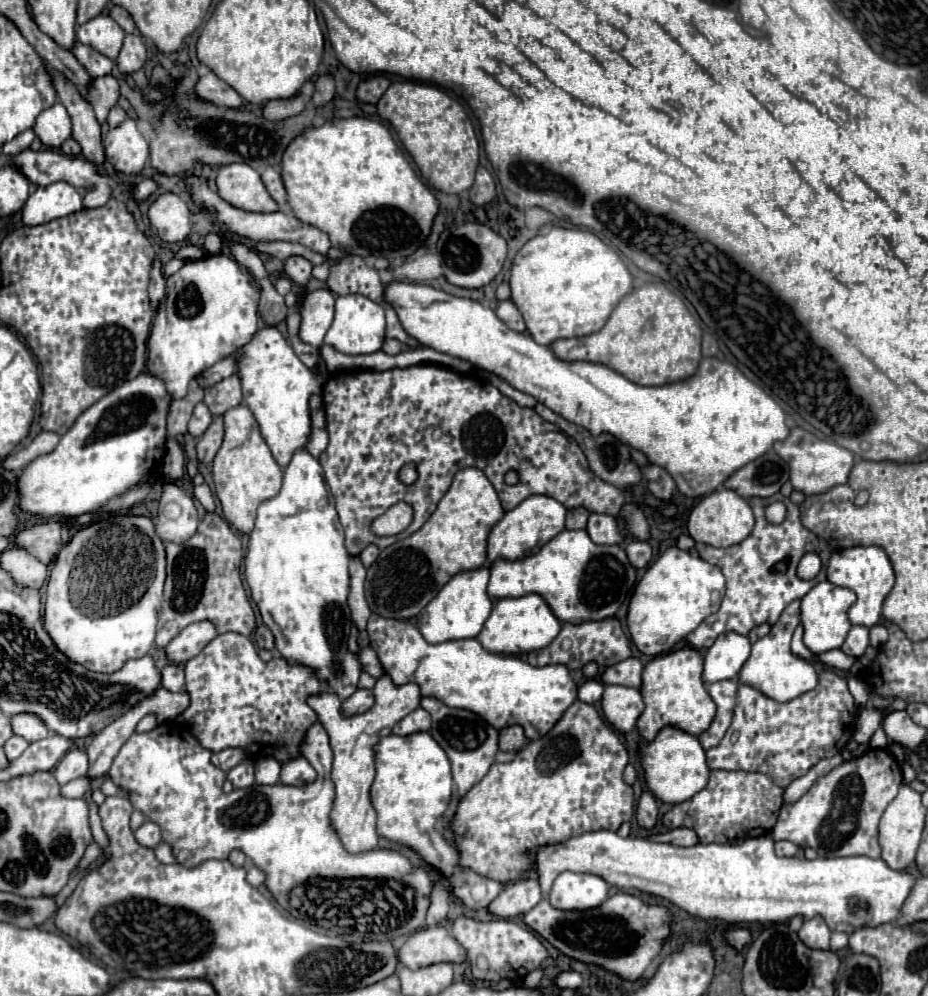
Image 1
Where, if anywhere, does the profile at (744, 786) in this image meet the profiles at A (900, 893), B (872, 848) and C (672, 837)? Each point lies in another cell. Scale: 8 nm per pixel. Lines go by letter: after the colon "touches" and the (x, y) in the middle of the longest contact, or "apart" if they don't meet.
A: touches (734, 843)
B: touches (776, 819)
C: touches (686, 827)

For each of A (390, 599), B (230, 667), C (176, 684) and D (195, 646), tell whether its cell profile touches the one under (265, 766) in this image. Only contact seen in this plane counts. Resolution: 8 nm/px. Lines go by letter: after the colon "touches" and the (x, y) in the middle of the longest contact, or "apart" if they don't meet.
A: apart
B: touches (275, 759)
C: apart
D: apart

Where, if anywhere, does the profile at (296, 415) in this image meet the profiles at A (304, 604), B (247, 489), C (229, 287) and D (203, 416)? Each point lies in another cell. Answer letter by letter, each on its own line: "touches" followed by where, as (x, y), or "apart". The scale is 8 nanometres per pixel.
A: touches (292, 456)
B: touches (262, 436)
C: touches (247, 343)
D: apart

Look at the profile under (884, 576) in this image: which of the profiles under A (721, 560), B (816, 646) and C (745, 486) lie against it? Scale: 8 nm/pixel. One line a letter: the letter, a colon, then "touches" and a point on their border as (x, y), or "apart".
A: touches (827, 564)
B: touches (853, 603)
C: apart

